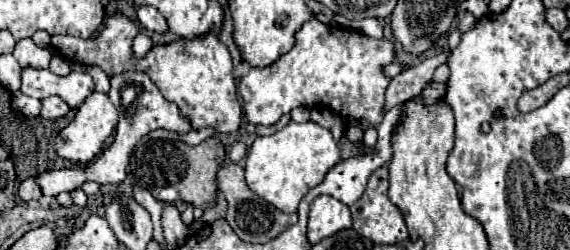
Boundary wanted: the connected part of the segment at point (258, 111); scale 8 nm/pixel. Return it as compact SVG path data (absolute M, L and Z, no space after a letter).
M311 18L303 24L303 28L295 36L295 46L279 56L273 64L265 68L251 68L239 82L239 94L243 98L243 112L251 124L275 124L281 114L289 114L295 106L305 108L321 108L327 106L333 112L341 112L345 118L359 120L361 128L365 130L369 124L379 126L383 118L383 104L385 104L385 88L391 82L383 72L381 66L393 62L393 44L385 38L375 40L365 34L357 34L353 30L345 28L331 28L327 24L321 24L317 18Z

